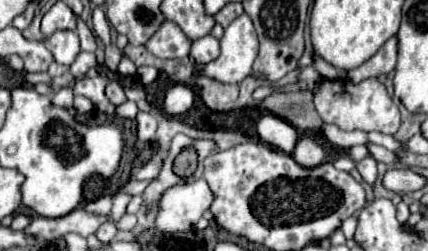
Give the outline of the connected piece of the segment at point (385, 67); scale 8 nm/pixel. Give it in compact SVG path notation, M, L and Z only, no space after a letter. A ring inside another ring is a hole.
M391 37L369 61L365 61L357 69L351 69L347 73L347 77L353 83L361 83L369 77L379 77L383 73L391 73L395 69L395 63L397 63L397 39Z

